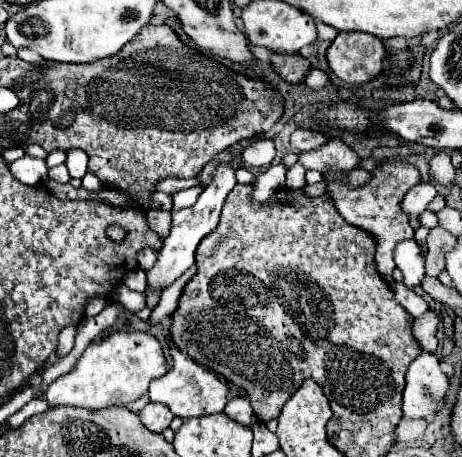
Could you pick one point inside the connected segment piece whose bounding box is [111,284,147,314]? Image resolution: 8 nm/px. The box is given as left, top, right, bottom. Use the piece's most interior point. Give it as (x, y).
(133, 301)

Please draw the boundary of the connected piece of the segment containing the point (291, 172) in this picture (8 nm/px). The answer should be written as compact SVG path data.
M295 162L289 170L287 170L287 186L289 188L303 188L307 182L305 182L305 172L307 168L299 162Z

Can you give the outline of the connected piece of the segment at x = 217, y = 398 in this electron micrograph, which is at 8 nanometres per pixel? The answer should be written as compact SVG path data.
M169 342L169 346L171 346L171 356L173 356L173 366L167 374L163 374L161 378L155 378L151 382L151 386L147 390L149 400L165 404L179 418L193 418L193 416L223 412L223 408L227 404L227 394L229 394L227 384L219 382L219 378L215 380L215 374L209 374L209 370L205 370L203 366L199 366L197 362L187 358L171 342Z

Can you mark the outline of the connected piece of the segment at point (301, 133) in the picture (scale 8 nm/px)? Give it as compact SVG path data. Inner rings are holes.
M297 128L291 134L291 146L299 152L309 152L309 150L317 150L323 144L327 144L327 136L323 136L321 132L311 132L311 130L301 130Z

